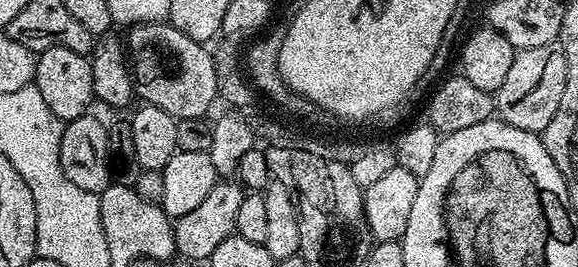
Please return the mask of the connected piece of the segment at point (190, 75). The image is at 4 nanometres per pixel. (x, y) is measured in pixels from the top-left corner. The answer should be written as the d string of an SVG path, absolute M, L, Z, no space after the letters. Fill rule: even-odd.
M169 22L138 23L130 30L125 47L134 91L144 103L159 107L179 119L200 117L201 106L218 101L214 55L202 43L184 36Z

